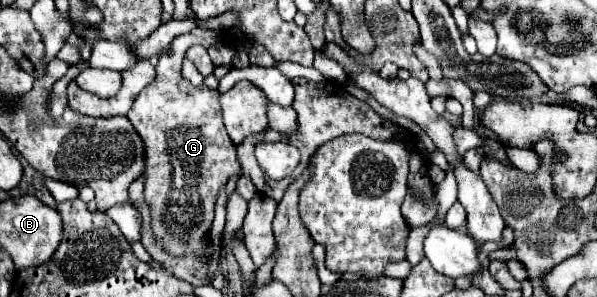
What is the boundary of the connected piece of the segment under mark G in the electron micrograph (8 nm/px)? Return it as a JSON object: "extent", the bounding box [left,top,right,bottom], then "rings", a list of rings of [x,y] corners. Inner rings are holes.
{"extent":[127,29,241,257],"rings":[[[193,29],[193,33],[176,36],[171,41],[171,53],[165,57],[159,57],[157,61],[157,77],[153,83],[149,83],[143,93],[135,99],[135,105],[127,113],[127,119],[139,133],[145,145],[145,201],[151,209],[151,229],[155,235],[155,241],[161,249],[165,249],[173,257],[183,257],[187,253],[203,255],[205,249],[205,237],[209,237],[213,217],[215,217],[215,203],[217,195],[223,189],[223,185],[231,177],[241,175],[241,165],[237,161],[235,145],[229,139],[223,119],[221,119],[221,105],[219,105],[219,91],[213,91],[205,85],[195,87],[187,79],[181,77],[181,61],[185,52],[191,45],[202,45],[206,49],[217,44],[217,33],[205,31],[205,29]]]}

